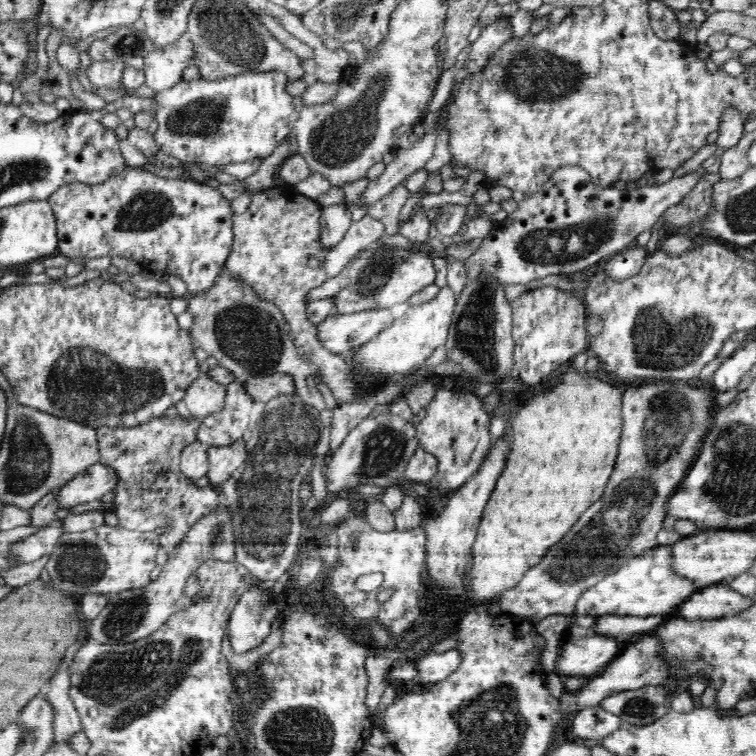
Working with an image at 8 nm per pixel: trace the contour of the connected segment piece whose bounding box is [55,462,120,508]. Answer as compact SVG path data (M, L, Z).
M100 462L90 466L84 473L59 488L55 499L61 508L86 504L108 494L120 482L114 469Z

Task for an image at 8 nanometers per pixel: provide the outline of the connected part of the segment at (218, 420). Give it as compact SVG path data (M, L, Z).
M234 379L226 387L226 401L221 412L202 419L197 441L208 446L230 446L250 431L250 413L254 400L246 391L244 381Z

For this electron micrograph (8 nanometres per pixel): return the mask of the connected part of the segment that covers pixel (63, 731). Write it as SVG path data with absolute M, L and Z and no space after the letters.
M68 668L66 672L58 672L54 678L54 684L45 695L54 707L54 722L52 722L54 740L68 745L70 745L70 736L83 728L75 704L69 697L70 676L72 676L72 671Z

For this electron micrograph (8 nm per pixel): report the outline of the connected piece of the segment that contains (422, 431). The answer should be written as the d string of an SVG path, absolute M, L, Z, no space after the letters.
M438 388L434 400L426 408L426 416L416 427L420 447L430 452L438 461L438 474L424 486L415 488L426 494L427 491L446 494L460 488L481 468L482 462L492 445L490 434L491 416L482 408L483 400L471 390Z

